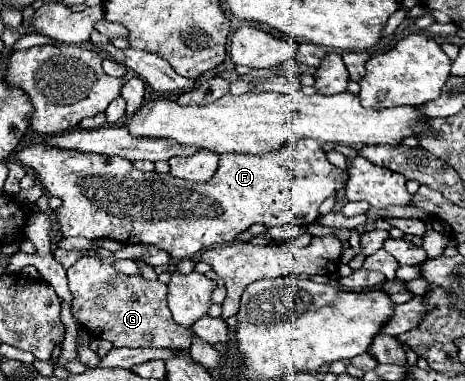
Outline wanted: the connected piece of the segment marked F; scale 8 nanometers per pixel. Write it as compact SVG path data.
M302 139L298 143L282 147L280 151L260 155L224 153L220 155L220 165L214 177L206 183L180 181L168 173L156 171L144 173L134 169L134 165L124 157L64 151L44 145L28 145L20 149L16 157L22 165L36 171L36 177L40 177L40 183L44 185L48 195L62 199L62 207L54 215L64 237L114 239L124 245L152 243L168 251L174 259L192 257L212 245L232 243L242 231L246 231L254 223L262 223L266 227L286 223L312 225L320 217L318 209L322 201L342 189L342 183L348 179L348 173L334 167L326 159L324 149L312 139Z

